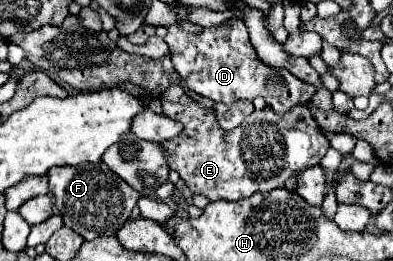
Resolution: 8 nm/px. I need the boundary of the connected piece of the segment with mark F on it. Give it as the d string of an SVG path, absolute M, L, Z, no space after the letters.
M83 163L81 167L51 167L49 169L49 191L55 197L55 205L63 223L77 231L85 241L99 235L113 235L129 219L139 197L119 175L113 175L105 163Z

